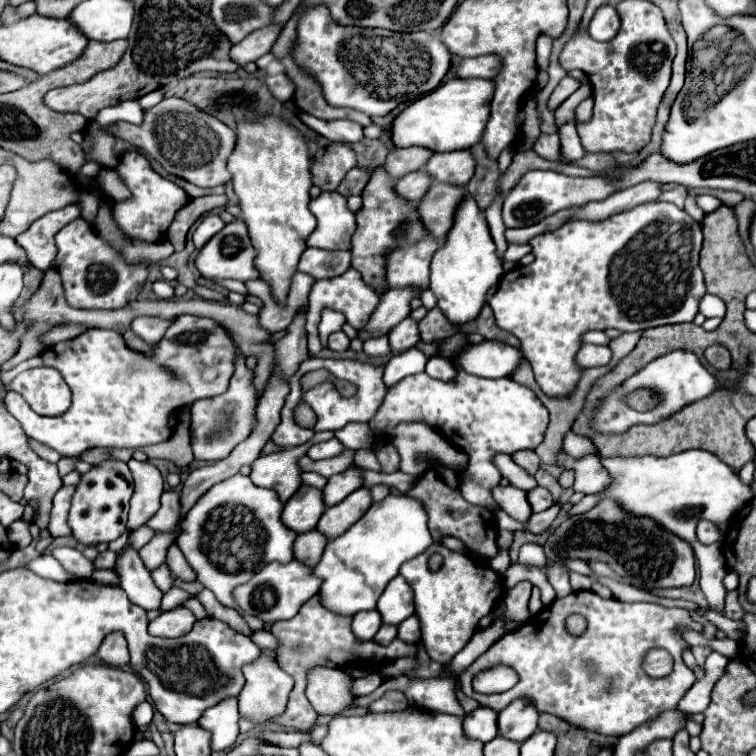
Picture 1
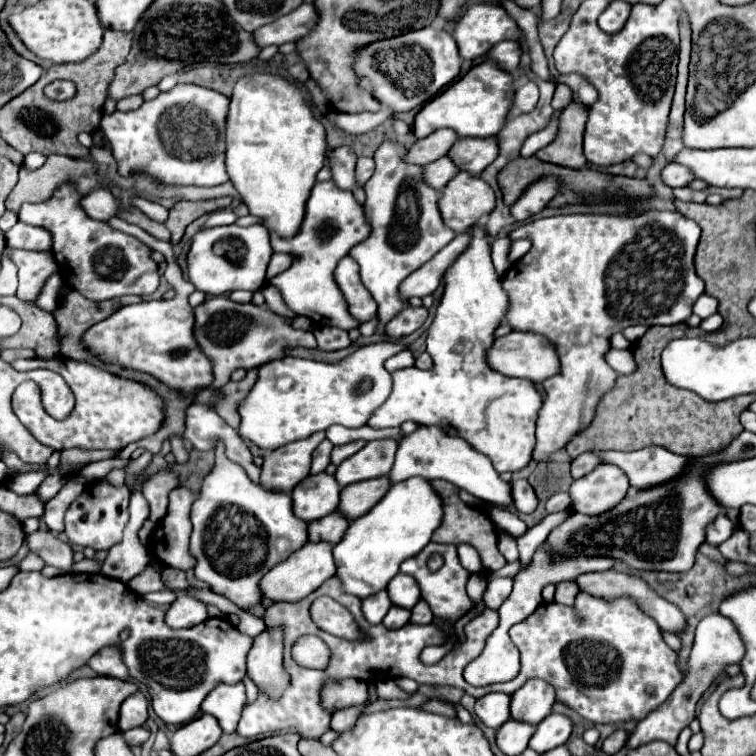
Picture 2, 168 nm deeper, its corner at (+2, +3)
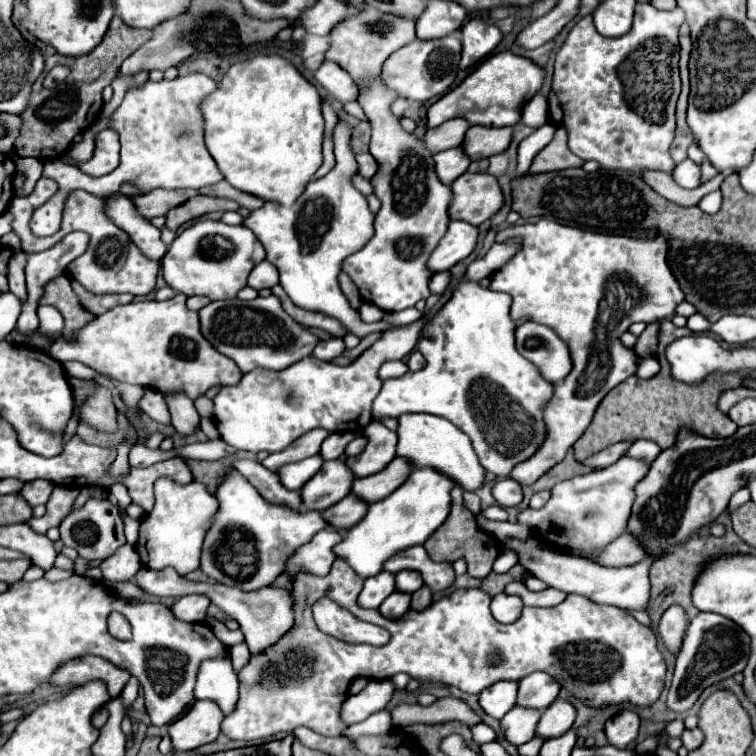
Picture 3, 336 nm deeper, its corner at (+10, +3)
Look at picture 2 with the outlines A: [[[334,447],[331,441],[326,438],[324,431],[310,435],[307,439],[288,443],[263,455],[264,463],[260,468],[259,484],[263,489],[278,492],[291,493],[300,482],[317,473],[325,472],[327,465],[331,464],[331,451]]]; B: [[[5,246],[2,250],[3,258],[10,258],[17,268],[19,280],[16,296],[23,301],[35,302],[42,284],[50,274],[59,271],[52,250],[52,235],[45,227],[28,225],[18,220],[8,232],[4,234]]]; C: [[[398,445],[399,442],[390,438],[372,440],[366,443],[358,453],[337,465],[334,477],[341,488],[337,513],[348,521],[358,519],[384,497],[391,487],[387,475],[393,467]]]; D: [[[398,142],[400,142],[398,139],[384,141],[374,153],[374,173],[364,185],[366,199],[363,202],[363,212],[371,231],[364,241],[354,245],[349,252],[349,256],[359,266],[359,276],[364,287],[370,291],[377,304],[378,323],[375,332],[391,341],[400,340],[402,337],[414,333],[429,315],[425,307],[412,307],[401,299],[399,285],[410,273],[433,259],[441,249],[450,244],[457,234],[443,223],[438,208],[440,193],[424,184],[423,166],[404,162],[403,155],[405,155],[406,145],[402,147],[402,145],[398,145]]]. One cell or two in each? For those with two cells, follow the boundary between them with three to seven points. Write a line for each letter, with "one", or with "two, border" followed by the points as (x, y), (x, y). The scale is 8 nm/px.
A: two, border (325, 438), (311, 453), (310, 473)
B: two, border (5, 244), (16, 248), (50, 252)
C: two, border (386, 476), (358, 480), (341, 488)
D: two, border (406, 303), (385, 325), (385, 336)

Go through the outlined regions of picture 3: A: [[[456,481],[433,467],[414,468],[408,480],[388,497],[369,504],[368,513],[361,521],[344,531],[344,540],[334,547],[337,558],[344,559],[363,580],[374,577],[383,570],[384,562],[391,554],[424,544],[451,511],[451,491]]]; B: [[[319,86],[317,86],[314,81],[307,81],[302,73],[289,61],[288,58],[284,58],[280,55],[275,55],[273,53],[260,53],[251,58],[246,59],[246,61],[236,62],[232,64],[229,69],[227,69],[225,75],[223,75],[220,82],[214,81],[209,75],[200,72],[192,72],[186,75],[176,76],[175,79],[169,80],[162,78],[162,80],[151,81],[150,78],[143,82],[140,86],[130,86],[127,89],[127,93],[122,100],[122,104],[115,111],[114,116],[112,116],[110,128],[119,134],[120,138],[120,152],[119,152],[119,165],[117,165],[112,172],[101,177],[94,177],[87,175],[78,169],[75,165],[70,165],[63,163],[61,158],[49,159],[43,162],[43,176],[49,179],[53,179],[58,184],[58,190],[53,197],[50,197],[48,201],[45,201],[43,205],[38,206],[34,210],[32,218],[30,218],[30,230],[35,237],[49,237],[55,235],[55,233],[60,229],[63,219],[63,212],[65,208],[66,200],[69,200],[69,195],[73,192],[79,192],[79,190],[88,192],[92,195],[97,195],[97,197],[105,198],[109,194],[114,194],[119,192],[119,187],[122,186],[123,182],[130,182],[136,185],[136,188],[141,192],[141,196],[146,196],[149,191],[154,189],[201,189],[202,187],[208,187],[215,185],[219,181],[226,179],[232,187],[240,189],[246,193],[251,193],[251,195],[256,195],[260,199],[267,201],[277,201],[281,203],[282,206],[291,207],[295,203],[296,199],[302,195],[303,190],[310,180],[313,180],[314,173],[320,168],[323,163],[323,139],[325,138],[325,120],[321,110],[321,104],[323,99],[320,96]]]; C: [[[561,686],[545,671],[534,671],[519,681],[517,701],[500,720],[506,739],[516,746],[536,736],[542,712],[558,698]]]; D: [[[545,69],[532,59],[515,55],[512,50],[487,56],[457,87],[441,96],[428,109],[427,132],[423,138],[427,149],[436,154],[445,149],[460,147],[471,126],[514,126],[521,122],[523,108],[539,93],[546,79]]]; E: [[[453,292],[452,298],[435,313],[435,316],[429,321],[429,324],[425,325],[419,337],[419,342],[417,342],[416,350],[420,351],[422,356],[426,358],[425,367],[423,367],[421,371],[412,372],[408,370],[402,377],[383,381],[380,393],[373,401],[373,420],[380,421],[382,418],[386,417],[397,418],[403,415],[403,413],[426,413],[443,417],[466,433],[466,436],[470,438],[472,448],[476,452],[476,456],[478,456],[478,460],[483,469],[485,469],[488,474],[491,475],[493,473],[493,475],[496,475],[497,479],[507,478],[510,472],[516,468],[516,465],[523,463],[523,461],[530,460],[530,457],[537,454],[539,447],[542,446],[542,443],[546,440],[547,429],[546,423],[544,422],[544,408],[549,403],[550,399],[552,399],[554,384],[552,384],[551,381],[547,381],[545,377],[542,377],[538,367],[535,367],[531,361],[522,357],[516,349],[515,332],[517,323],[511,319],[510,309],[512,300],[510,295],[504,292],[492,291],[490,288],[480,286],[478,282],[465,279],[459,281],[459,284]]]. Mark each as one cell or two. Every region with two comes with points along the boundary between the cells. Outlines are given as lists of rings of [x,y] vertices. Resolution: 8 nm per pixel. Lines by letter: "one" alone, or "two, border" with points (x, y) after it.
A: one
B: two, border (217, 82), (215, 89), (199, 103), (198, 107), (202, 118), (205, 148), (224, 178)
C: two, border (517, 704), (538, 708), (543, 711)
D: two, border (471, 125), (463, 117), (455, 116), (428, 128)
E: one

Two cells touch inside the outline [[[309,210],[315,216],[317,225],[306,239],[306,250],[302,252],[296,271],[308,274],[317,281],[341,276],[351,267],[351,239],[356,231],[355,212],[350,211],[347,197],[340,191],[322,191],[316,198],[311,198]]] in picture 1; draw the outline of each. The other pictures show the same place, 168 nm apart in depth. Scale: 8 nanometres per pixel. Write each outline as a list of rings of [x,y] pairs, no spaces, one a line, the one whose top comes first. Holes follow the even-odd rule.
[[[322,191],[316,198],[311,198],[309,210],[315,216],[317,225],[306,239],[306,246],[321,250],[349,250],[353,232],[356,231],[355,212],[350,211],[347,197],[340,191]]]
[[[307,247],[300,256],[296,271],[308,274],[318,281],[341,276],[350,267],[351,252],[349,250],[330,251]]]

